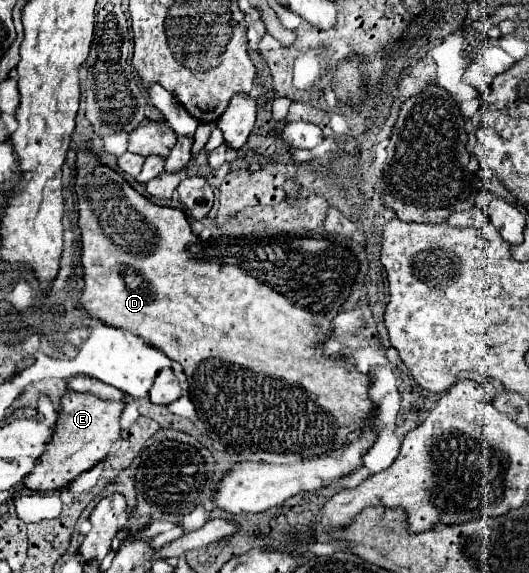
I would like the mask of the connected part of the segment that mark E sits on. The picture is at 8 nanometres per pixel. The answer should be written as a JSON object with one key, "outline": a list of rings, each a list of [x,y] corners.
{"outline":[[[66,391],[66,395],[60,399],[58,429],[54,429],[54,437],[50,437],[50,445],[46,445],[42,461],[38,461],[38,465],[34,465],[34,469],[24,477],[24,487],[30,491],[62,489],[74,477],[100,463],[108,455],[112,443],[120,439],[120,415],[126,405],[128,399],[104,401],[94,393]]]}

